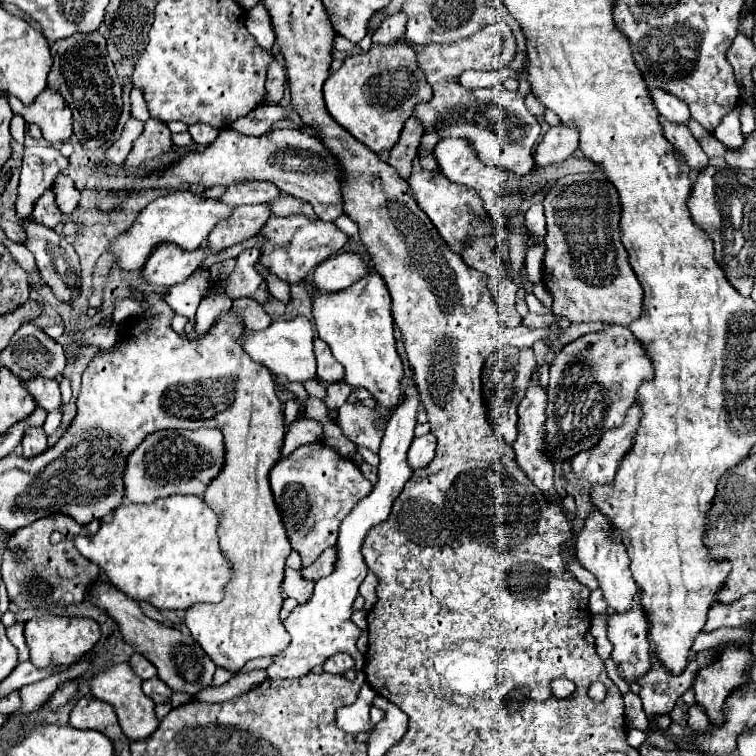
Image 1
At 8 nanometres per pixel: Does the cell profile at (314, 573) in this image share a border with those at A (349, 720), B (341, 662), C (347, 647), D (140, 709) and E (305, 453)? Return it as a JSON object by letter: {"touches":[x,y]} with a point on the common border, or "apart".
{"A":"apart","B":"apart","C":{"touches":[332,569]},"D":"apart","E":{"touches":[318,557]}}

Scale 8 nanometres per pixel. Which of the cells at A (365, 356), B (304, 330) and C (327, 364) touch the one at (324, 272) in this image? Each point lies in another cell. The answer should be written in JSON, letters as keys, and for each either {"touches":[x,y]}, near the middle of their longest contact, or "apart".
{"A":{"touches":[341,290]},"B":"apart","C":"apart"}

